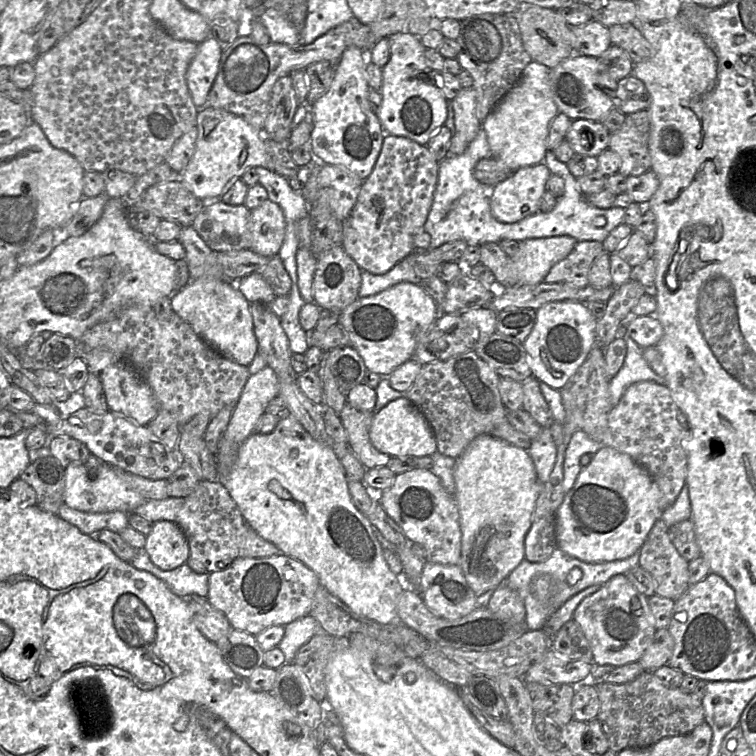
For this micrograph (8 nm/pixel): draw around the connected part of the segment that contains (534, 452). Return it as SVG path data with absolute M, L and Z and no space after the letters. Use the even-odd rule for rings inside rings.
M541 427L539 434L532 439L530 448L526 451L534 462L539 482L546 482L553 470L557 456L557 447L552 438L551 429Z

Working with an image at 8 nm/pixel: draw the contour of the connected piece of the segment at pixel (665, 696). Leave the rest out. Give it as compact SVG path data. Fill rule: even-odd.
M643 671L635 679L625 683L599 681L594 686L599 696L599 712L596 718L603 725L609 749L614 752L625 748L649 747L664 737L688 734L705 722L702 700L692 693L682 691L680 687L666 688L651 671Z

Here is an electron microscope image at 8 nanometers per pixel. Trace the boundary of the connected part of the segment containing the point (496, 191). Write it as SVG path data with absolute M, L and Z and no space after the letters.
M543 162L511 173L505 180L489 190L492 216L501 223L516 223L540 212L541 198L547 190L550 175L551 172Z

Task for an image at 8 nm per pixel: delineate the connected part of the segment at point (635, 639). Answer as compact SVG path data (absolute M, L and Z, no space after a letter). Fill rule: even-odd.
M617 574L611 577L597 591L586 596L574 610L572 619L581 627L590 644L593 662L598 665L616 667L638 661L656 631L648 606L648 596L640 593L624 574Z

